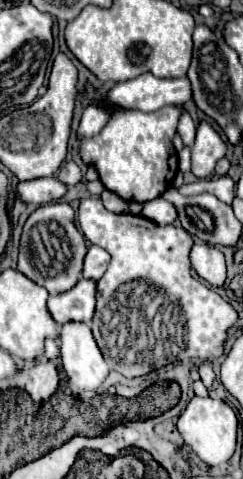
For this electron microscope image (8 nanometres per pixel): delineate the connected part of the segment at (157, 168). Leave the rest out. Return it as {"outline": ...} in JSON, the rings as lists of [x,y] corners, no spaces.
{"outline":[[[164,106],[150,114],[118,110],[98,136],[80,142],[80,156],[90,156],[102,184],[120,198],[140,204],[154,200],[170,188],[178,172],[178,154],[172,146],[178,116],[180,110],[176,106]]]}

